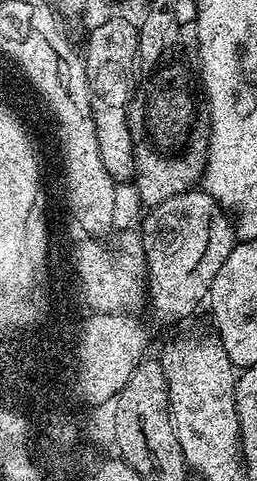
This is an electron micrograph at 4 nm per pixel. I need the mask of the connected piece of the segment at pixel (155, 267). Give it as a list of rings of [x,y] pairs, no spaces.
[[[201,187],[172,195],[145,212],[140,236],[146,256],[148,305],[150,301],[156,316],[178,321],[209,298],[212,279],[236,244],[234,222]]]

